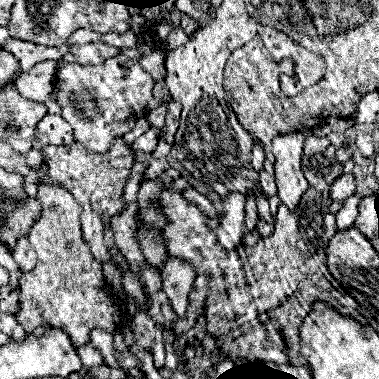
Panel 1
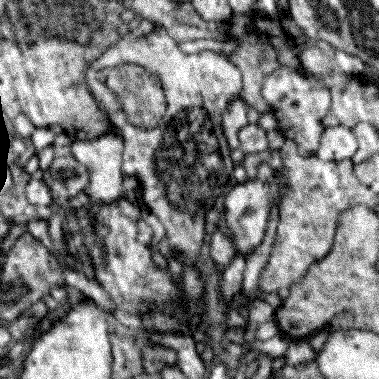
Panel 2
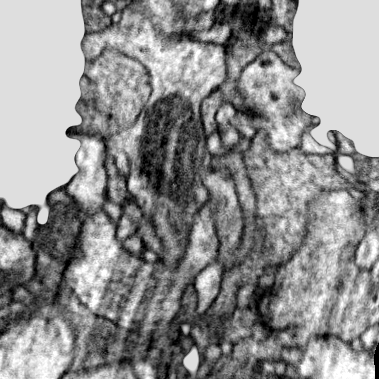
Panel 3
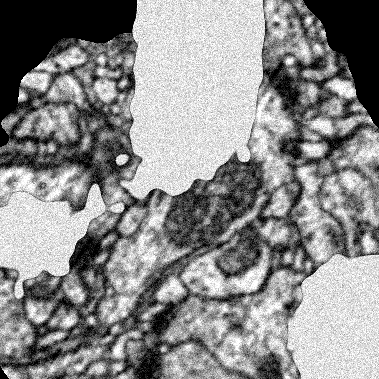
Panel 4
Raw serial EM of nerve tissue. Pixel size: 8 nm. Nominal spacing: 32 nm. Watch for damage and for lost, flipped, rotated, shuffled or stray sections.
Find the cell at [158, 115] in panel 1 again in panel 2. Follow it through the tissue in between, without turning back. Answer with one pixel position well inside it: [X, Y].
[253, 139]

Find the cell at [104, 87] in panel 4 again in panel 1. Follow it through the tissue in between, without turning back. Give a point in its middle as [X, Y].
[343, 187]

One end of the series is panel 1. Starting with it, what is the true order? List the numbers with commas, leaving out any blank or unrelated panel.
1, 3, 2, 4

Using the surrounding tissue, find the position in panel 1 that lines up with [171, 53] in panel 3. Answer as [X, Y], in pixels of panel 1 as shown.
[209, 46]

